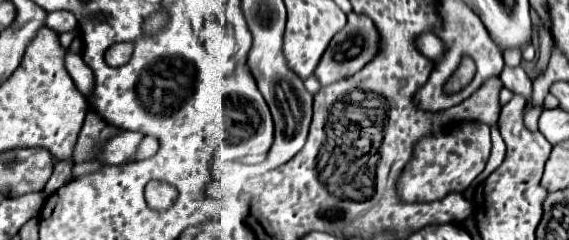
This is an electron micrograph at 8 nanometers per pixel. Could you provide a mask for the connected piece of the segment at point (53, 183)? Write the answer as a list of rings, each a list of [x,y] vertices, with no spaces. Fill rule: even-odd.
[[[57,162],[55,164],[55,170],[53,170],[53,176],[49,178],[47,186],[45,186],[45,194],[53,194],[57,188],[61,188],[63,184],[67,184],[71,180],[71,166],[65,164],[65,162]]]

